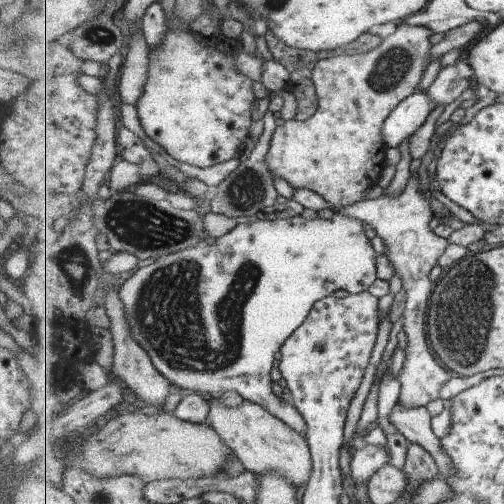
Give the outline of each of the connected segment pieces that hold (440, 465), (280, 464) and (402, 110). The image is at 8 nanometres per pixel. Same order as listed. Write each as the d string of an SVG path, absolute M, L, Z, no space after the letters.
M399 404L389 414L391 423L402 436L406 435L409 442L418 444L428 451L437 465L439 477L447 481L455 472L453 460L445 452L441 439L437 438L435 432L431 430L431 417L431 412L425 406L407 410Z
M210 398L209 419L215 431L223 438L227 447L237 454L247 471L257 474L279 472L287 476L295 486L310 482L314 461L307 438L283 422L279 416L263 408L253 400L243 400L239 406L225 406L220 398Z
M417 90L411 94L389 114L382 131L383 144L387 149L401 146L417 133L424 122L427 122L429 114L437 106L427 91Z

